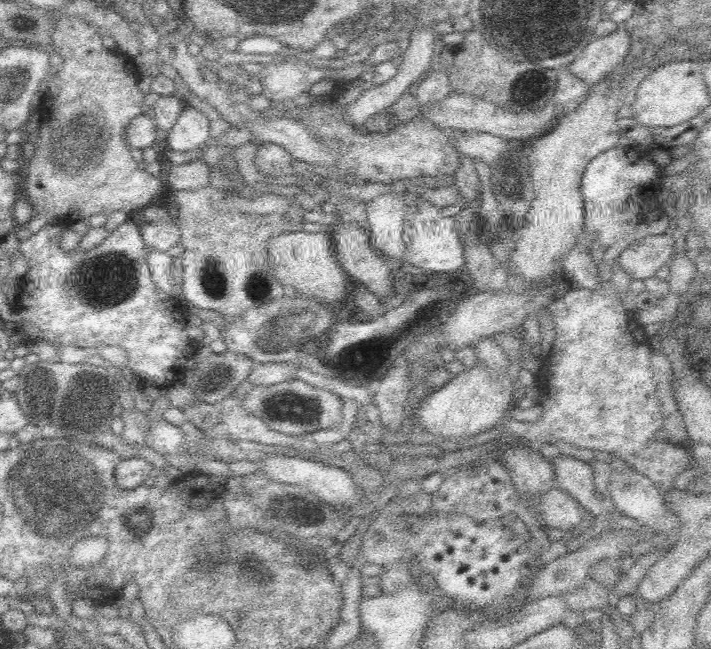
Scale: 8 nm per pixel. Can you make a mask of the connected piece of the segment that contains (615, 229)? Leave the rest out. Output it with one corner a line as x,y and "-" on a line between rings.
616,146
595,156
585,168
581,180
581,193
584,199
584,237
598,241
604,248
624,238
631,238
634,228
644,222
645,214
651,209
650,197
655,190
663,188
661,167
652,160
647,150
639,147

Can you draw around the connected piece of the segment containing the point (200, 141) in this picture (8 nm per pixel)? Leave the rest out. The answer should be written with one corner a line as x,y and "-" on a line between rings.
191,103
184,108
173,127
167,132
170,148
184,153
203,148
217,138
219,138
218,128

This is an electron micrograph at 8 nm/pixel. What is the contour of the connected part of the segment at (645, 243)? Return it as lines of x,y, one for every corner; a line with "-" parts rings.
670,231
660,235
648,234
638,241
631,239
631,244
618,257
618,265
634,280
654,276
656,270
672,258
676,235
675,231

